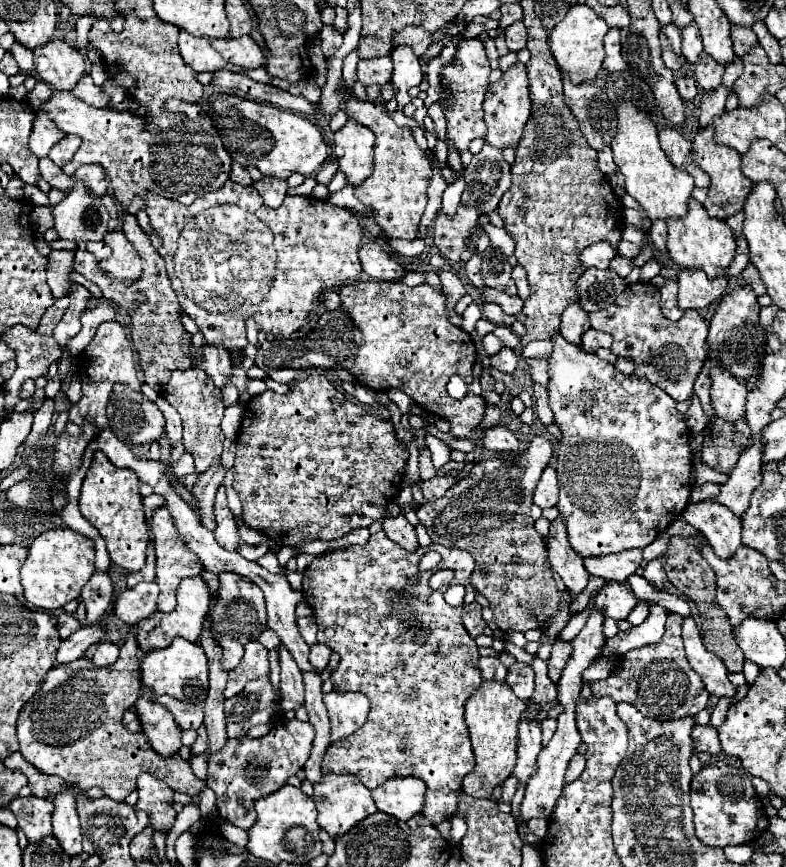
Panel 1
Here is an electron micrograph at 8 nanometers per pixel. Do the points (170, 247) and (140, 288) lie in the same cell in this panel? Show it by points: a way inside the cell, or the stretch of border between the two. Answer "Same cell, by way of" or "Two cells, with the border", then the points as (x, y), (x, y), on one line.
Two cells, with the border (158, 249), (158, 252), (162, 254), (168, 278), (173, 286), (173, 291), (177, 294), (182, 310)

